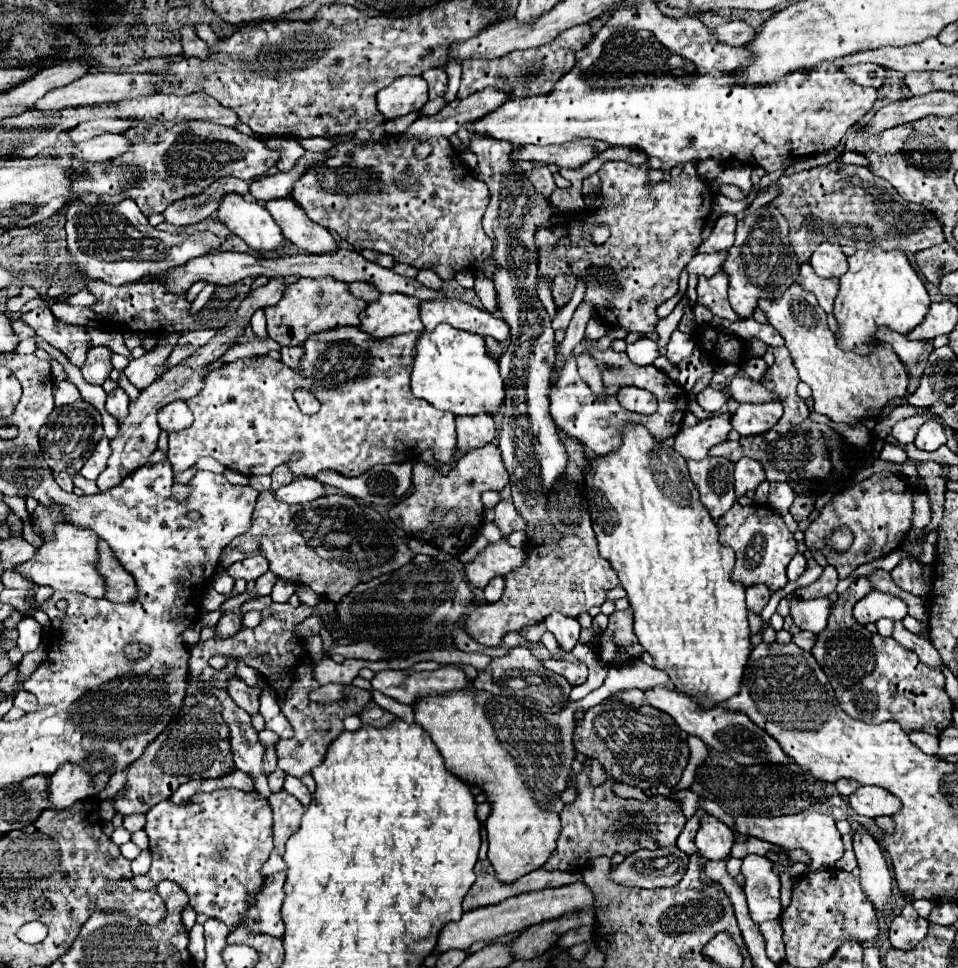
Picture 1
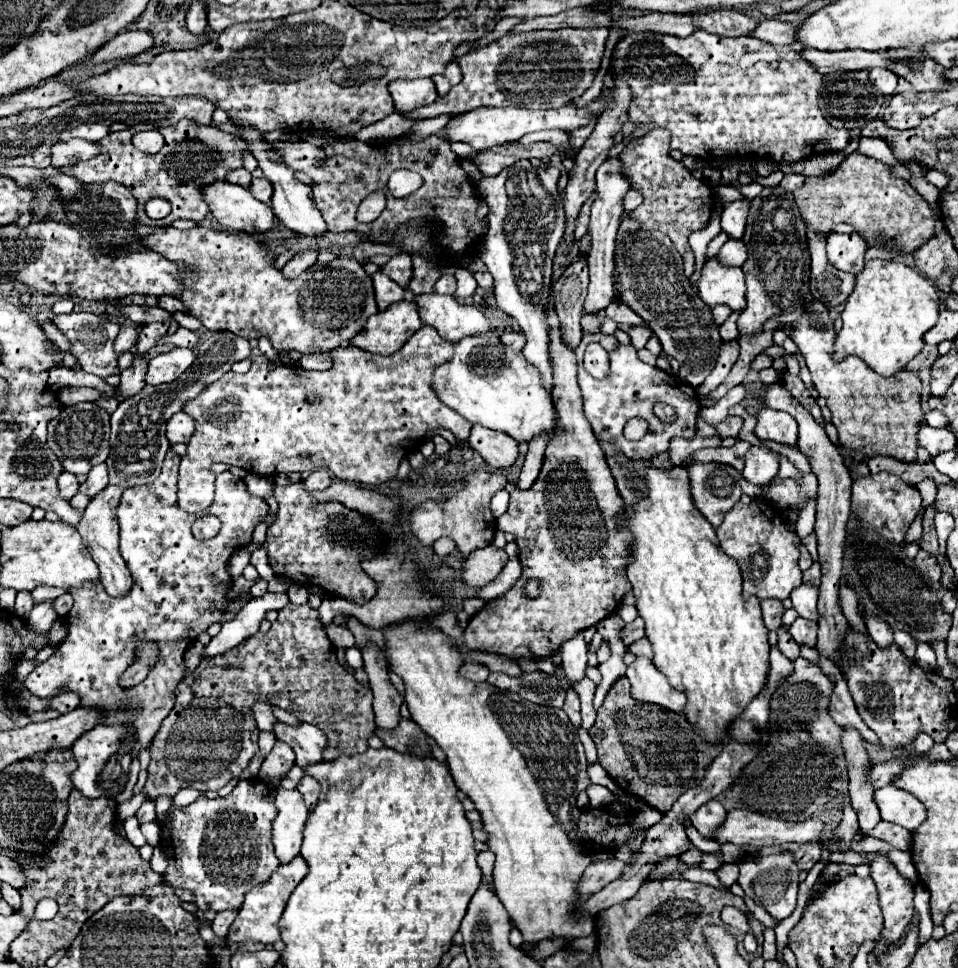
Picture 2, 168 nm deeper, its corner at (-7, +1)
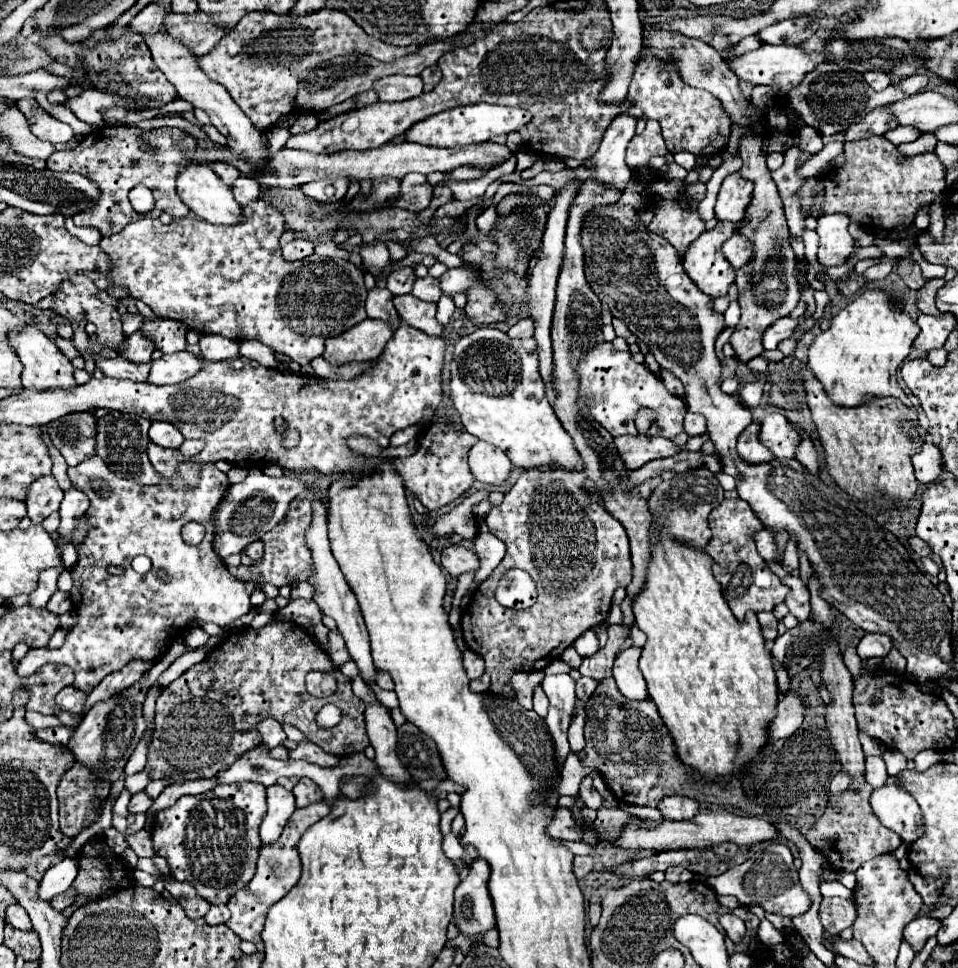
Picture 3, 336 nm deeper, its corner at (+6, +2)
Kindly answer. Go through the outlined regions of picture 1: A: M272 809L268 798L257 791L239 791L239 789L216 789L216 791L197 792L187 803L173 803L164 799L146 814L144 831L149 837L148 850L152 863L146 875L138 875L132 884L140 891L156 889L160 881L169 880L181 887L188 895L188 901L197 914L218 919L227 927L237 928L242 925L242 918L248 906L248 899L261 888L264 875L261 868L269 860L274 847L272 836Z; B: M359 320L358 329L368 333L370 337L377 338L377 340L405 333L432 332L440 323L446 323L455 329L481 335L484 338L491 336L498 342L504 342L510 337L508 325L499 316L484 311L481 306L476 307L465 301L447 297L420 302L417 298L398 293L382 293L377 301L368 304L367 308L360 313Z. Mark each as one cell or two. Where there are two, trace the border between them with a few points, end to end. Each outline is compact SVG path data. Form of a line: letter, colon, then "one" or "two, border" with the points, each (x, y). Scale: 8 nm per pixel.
A: one
B: two, border (420, 302), (418, 304), (418, 312), (424, 331)

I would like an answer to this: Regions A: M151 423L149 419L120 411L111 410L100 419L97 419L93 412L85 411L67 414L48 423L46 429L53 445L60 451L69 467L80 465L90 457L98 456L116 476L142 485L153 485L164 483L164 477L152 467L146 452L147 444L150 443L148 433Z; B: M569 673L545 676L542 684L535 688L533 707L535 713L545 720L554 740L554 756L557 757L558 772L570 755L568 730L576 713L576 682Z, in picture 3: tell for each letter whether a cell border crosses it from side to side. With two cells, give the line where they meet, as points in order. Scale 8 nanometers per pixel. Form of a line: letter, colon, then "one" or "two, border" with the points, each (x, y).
A: two, border (98, 419), (95, 427), (96, 455)
B: two, border (541, 686), (548, 699), (547, 714), (543, 719)

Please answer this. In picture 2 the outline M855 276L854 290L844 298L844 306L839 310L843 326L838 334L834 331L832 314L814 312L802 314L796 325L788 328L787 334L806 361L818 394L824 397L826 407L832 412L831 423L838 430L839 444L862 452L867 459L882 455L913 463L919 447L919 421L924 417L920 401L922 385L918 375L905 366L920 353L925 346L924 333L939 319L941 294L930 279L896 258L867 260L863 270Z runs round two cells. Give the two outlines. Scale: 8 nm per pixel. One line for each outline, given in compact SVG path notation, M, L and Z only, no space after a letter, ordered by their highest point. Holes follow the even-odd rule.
M896 258L867 260L863 270L855 276L854 290L844 298L844 306L839 310L843 326L835 340L835 359L839 361L845 356L854 355L860 357L878 374L885 377L893 376L895 372L905 369L925 346L924 333L934 327L939 319L941 294L930 279Z
M805 312L795 326L788 328L787 334L806 361L818 394L824 397L826 407L832 412L831 423L838 430L839 444L862 452L867 459L882 455L913 463L919 447L919 421L924 417L920 378L908 369L890 377L882 376L854 355L837 361L834 349L837 332L833 320L832 314Z

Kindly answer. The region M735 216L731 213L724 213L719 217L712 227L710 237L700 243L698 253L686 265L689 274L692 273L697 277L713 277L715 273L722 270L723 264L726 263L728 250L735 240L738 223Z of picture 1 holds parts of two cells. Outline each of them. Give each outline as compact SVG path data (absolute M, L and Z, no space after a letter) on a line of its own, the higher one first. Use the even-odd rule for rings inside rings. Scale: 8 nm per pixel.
M731 213L721 215L714 227L712 227L713 231L710 237L700 243L698 252L710 253L713 251L729 250L735 240L736 224L738 223L738 219L735 216Z
M728 250L713 251L710 253L696 253L689 264L686 265L686 270L689 274L704 277L713 277L715 273L722 270L723 264L726 263Z

